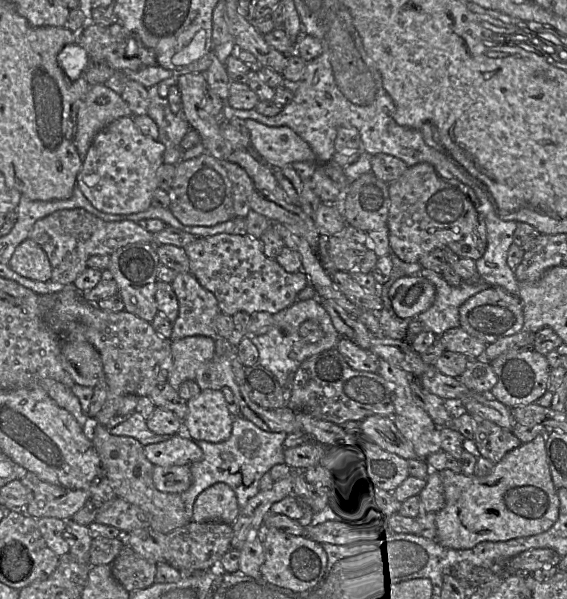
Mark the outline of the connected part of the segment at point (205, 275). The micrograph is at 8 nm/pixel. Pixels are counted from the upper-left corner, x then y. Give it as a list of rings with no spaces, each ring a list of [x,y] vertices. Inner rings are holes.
[[[221,233],[197,237],[184,250],[189,259],[190,273],[215,296],[219,312],[229,316],[240,311],[276,314],[295,303],[298,293],[310,284],[303,270],[295,273],[285,271],[275,259],[264,254],[260,239],[247,234]]]

